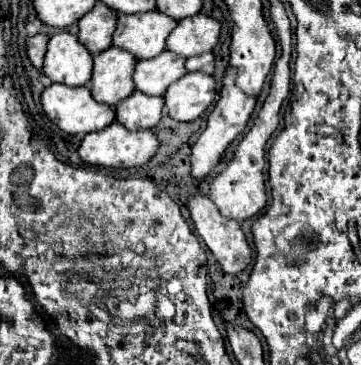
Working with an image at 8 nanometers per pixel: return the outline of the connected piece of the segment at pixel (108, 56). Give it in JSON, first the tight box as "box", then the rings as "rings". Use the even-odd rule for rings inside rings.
{"box":[90,46,138,106],"rings":[[[116,46],[94,56],[94,74],[90,84],[94,98],[112,106],[128,98],[136,90],[132,80],[136,62],[138,60],[130,52]]]}

